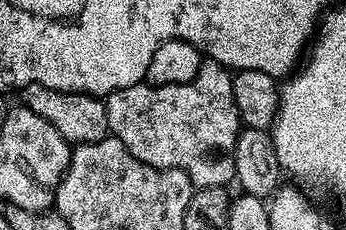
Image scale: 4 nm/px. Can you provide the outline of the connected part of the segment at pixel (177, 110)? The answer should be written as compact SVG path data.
M202 62L199 73L195 73L195 77L183 85L153 87L142 81L127 89L111 92L104 96L104 101L109 135L123 141L126 149L139 161L152 167L178 167L183 173L187 173L187 177L191 177L194 188L225 187L234 182L233 150L243 124L235 109L233 75L220 63Z

